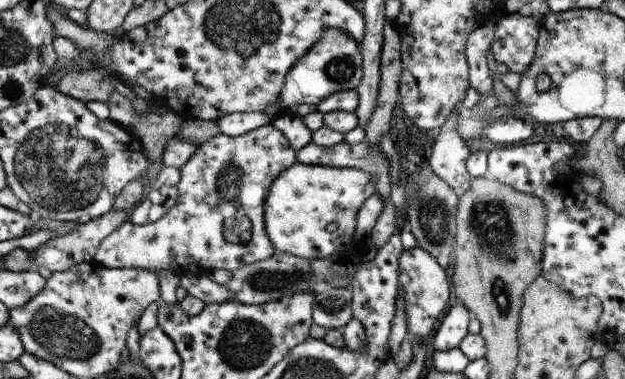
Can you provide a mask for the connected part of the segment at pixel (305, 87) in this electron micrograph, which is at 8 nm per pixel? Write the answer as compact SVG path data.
M327 28L322 38L286 75L286 84L275 106L263 110L273 118L293 113L295 104L317 104L333 93L356 89L363 77L361 44L338 28Z

